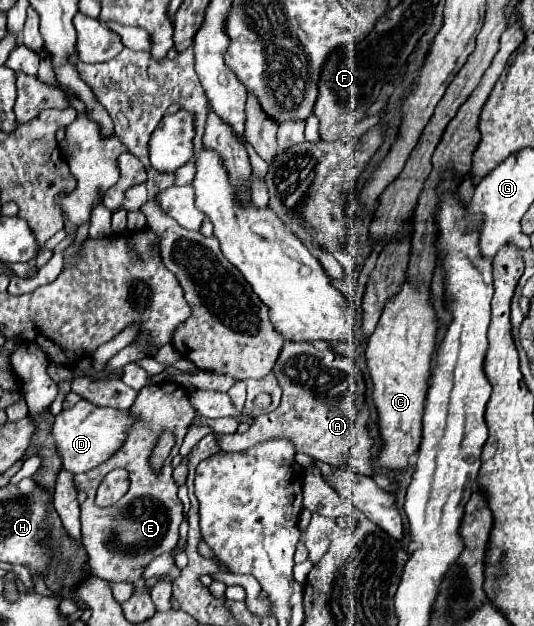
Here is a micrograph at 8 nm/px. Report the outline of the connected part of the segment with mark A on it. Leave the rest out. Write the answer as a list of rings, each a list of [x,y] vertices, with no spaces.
[[[285,340],[279,358],[273,364],[273,374],[283,390],[281,404],[275,412],[263,414],[245,434],[219,434],[223,450],[247,450],[271,438],[287,438],[297,452],[305,452],[325,464],[349,464],[357,474],[373,474],[371,440],[367,436],[369,408],[365,404],[365,382],[353,360],[347,360],[331,350],[317,350],[311,342]]]

